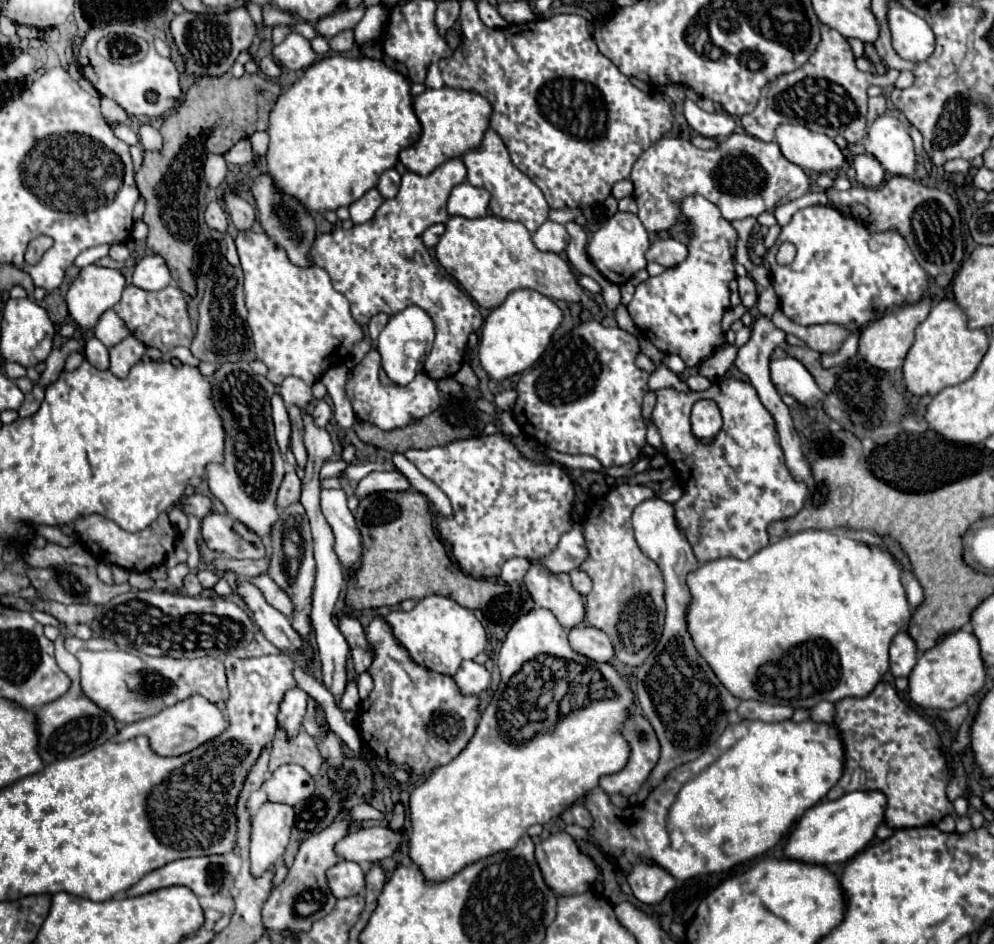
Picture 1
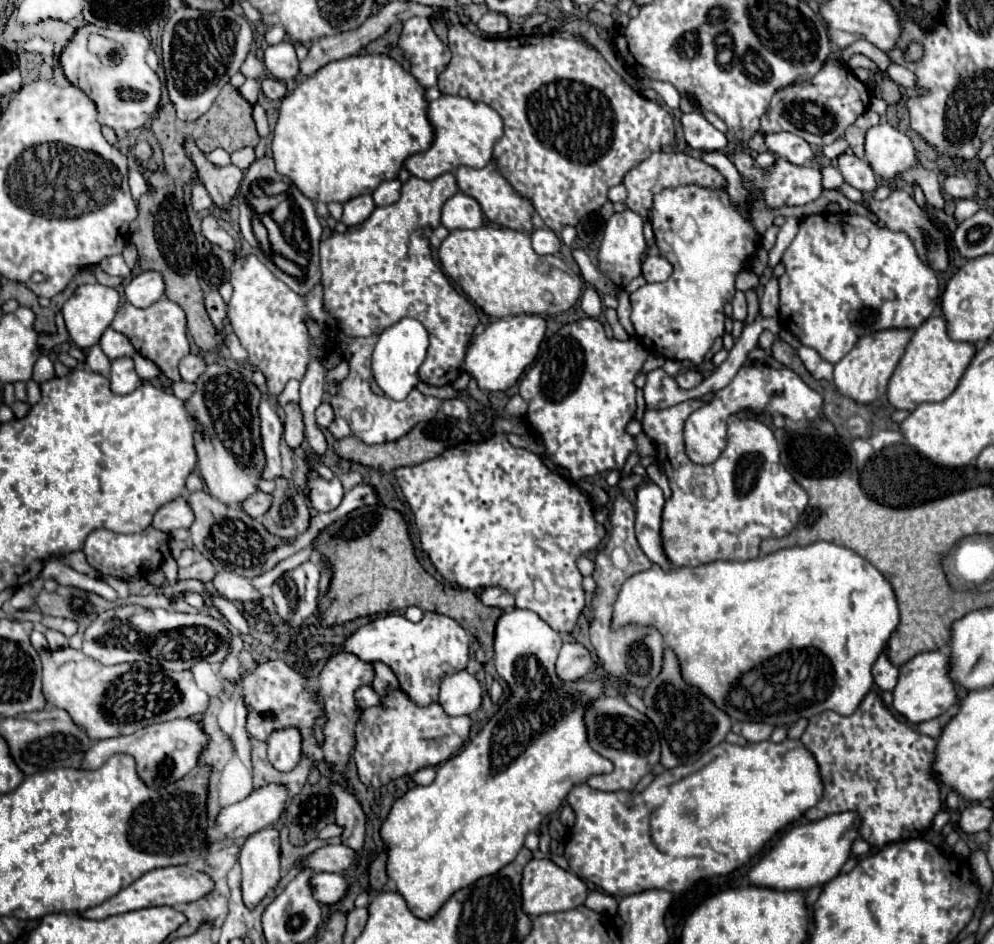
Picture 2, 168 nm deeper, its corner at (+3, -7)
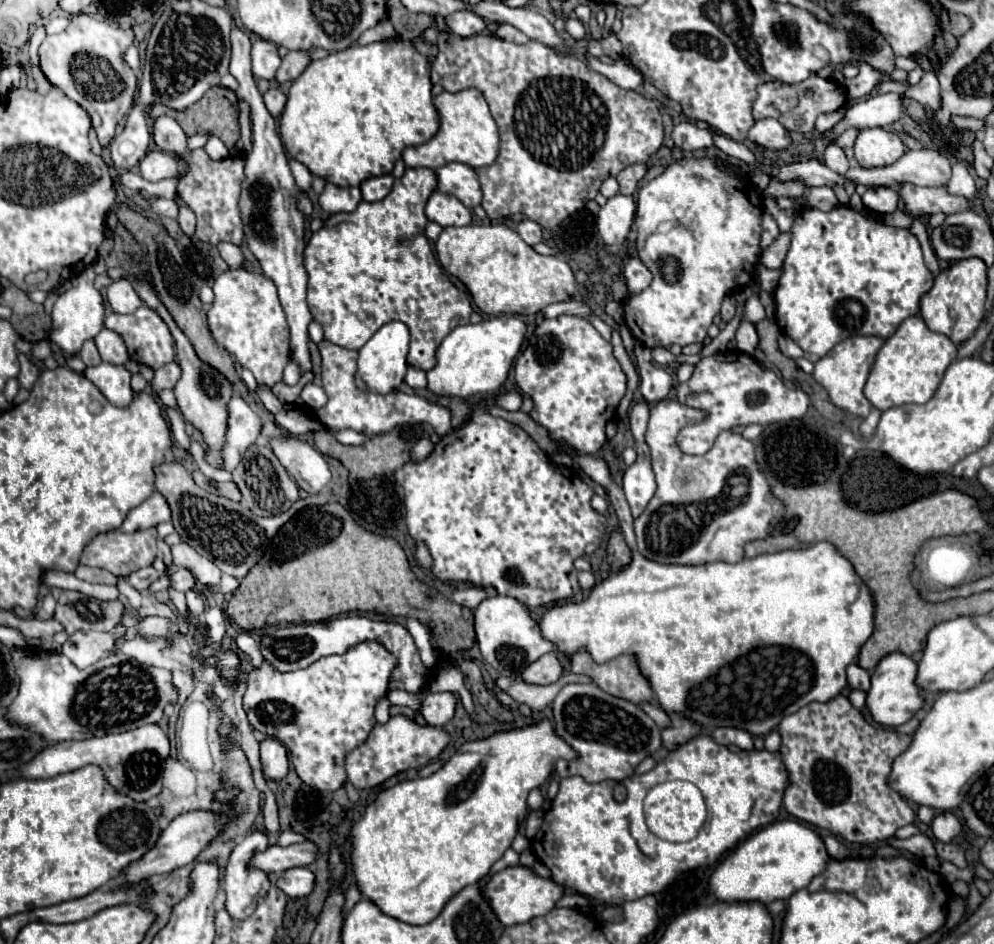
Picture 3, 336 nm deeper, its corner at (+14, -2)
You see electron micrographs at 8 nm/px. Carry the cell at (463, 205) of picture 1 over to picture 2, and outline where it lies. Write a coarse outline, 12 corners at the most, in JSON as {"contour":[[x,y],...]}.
{"contour":[[457,192],[443,204],[447,230],[479,228],[483,210],[471,196]]}

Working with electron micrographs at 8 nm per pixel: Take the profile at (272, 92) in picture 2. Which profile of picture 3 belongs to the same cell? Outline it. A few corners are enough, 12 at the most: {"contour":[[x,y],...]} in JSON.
{"contour":[[270,87],[264,93],[266,109],[280,119],[286,95]]}

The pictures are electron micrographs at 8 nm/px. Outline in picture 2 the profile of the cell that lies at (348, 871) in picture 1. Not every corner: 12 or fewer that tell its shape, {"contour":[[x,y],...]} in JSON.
{"contour":[[317,872],[313,896],[321,904],[337,904],[349,890],[343,874]]}

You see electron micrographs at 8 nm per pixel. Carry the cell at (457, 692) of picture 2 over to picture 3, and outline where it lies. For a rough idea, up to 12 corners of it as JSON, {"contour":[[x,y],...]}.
{"contour":[[430,693],[420,713],[432,727],[444,727],[454,715],[452,693]]}

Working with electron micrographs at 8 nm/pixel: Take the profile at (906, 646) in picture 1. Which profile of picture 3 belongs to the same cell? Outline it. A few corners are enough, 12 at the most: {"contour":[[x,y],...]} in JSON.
{"contour":[[856,663],[846,667],[848,687],[870,689],[870,673]]}

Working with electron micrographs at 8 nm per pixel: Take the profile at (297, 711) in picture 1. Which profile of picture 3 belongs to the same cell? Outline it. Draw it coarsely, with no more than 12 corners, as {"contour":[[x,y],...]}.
{"contour":[[274,737],[260,743],[264,779],[282,781],[288,755]]}

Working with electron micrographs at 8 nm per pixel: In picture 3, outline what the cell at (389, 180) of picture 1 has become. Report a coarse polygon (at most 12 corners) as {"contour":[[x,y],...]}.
{"contour":[[392,175],[370,177],[360,185],[362,199],[370,203],[390,193]]}

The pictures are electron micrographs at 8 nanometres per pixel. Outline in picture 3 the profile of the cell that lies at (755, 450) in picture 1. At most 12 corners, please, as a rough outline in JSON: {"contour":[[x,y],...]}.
{"contour":[[650,409],[658,489],[636,547],[666,565],[738,563],[784,505],[754,443],[676,443],[682,409]]}

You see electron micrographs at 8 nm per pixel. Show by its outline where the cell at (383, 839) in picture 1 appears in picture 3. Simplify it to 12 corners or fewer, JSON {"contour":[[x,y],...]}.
{"contour":[[310,841],[256,853],[248,867],[282,873],[316,859]]}

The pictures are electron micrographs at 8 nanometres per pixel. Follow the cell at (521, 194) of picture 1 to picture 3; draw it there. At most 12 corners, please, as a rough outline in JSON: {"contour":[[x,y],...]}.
{"contour":[[464,163],[436,169],[438,191],[468,209],[482,201],[478,175]]}

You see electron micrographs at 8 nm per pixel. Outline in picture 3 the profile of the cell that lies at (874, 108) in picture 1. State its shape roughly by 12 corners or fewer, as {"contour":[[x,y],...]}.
{"contour":[[848,129],[840,135],[836,143],[844,149],[852,167],[854,151],[852,151],[856,135],[856,129]]}

